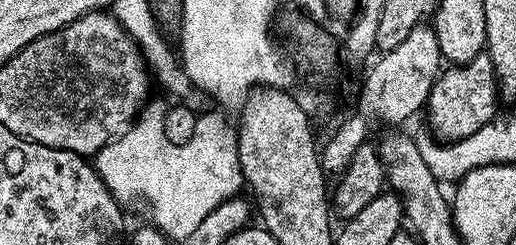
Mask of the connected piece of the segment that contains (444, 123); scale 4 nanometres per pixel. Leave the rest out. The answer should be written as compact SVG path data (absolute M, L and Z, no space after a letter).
M486 52L474 56L474 60L449 65L441 69L436 81L430 88L426 103L428 112L427 129L436 138L447 143L466 138L480 128L498 113L496 107L496 66Z

